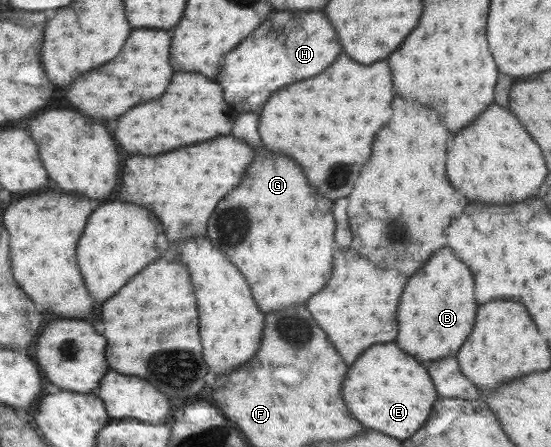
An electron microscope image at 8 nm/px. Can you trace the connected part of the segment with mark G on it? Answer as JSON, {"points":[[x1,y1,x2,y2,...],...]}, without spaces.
{"points":[[256,151,256,163,252,163,252,167,248,167,248,175,244,177,244,183,240,183,240,187,236,187,236,191,232,191,232,195,228,195,228,199,224,199,224,203,220,203,220,207,216,207,216,215,212,215,212,223,208,223,208,237,212,239,212,243,216,243,216,247,220,247,220,251,224,251,224,255,228,255,228,259,232,259,232,263,236,263,236,267,240,267,240,271,244,271,244,275,248,275,247,282,254,293,255,302,261,309,264,309,265,315,266,311,272,313,272,311,280,311,280,309,286,309,286,307,300,305,300,303,308,301,332,277,332,273,330,273,332,271,332,255,334,255,334,247,332,247,334,245,332,201,328,201,326,197,316,193,308,185,302,167,296,161,292,161,290,157,286,157,286,155,278,155,278,153,272,153,272,151]]}

